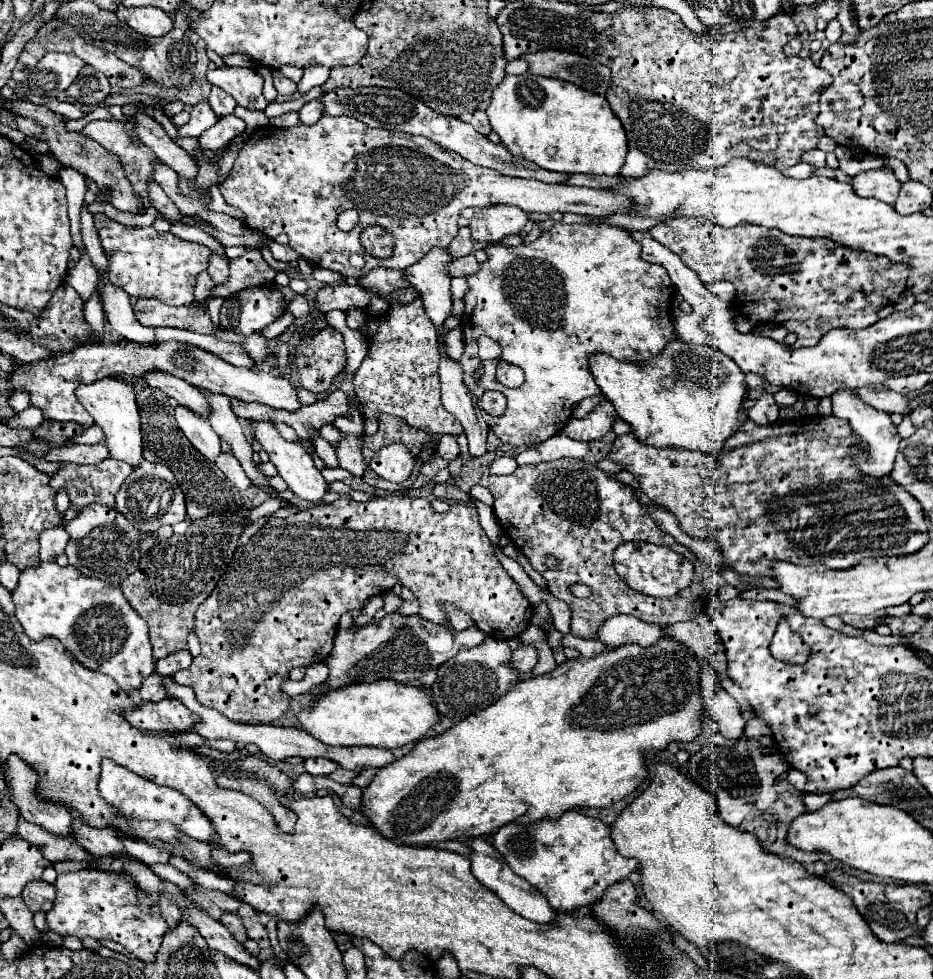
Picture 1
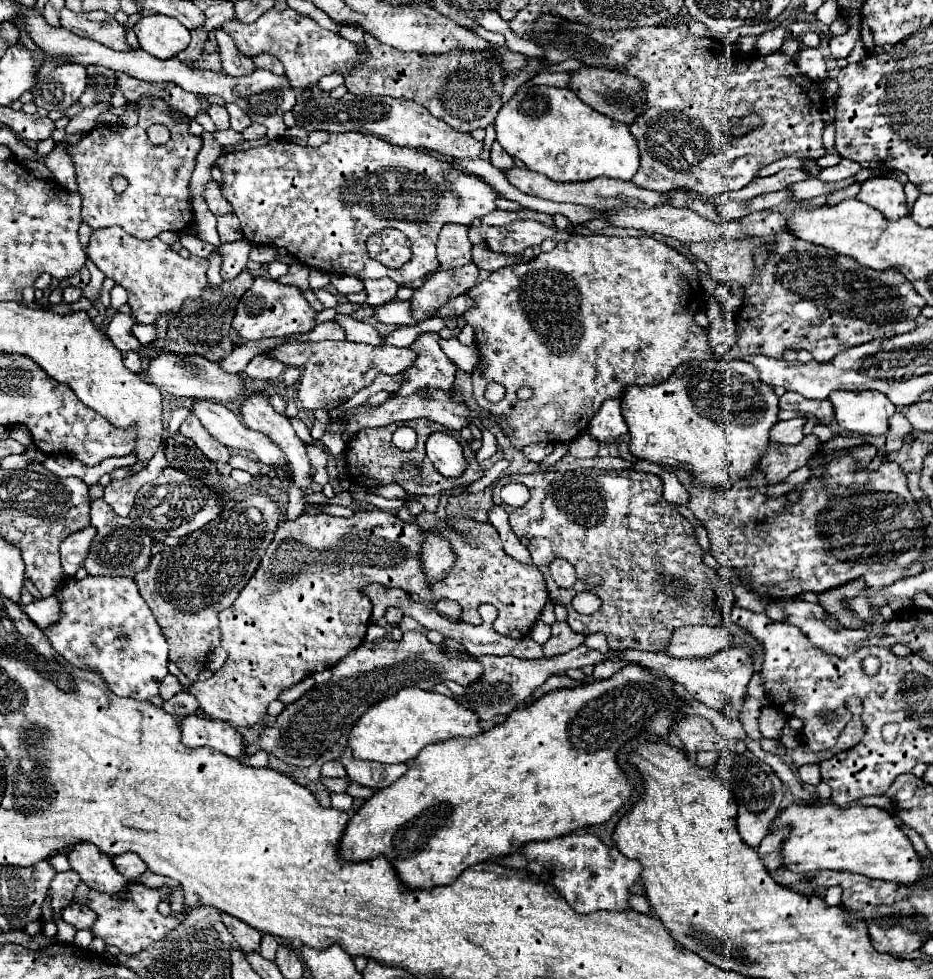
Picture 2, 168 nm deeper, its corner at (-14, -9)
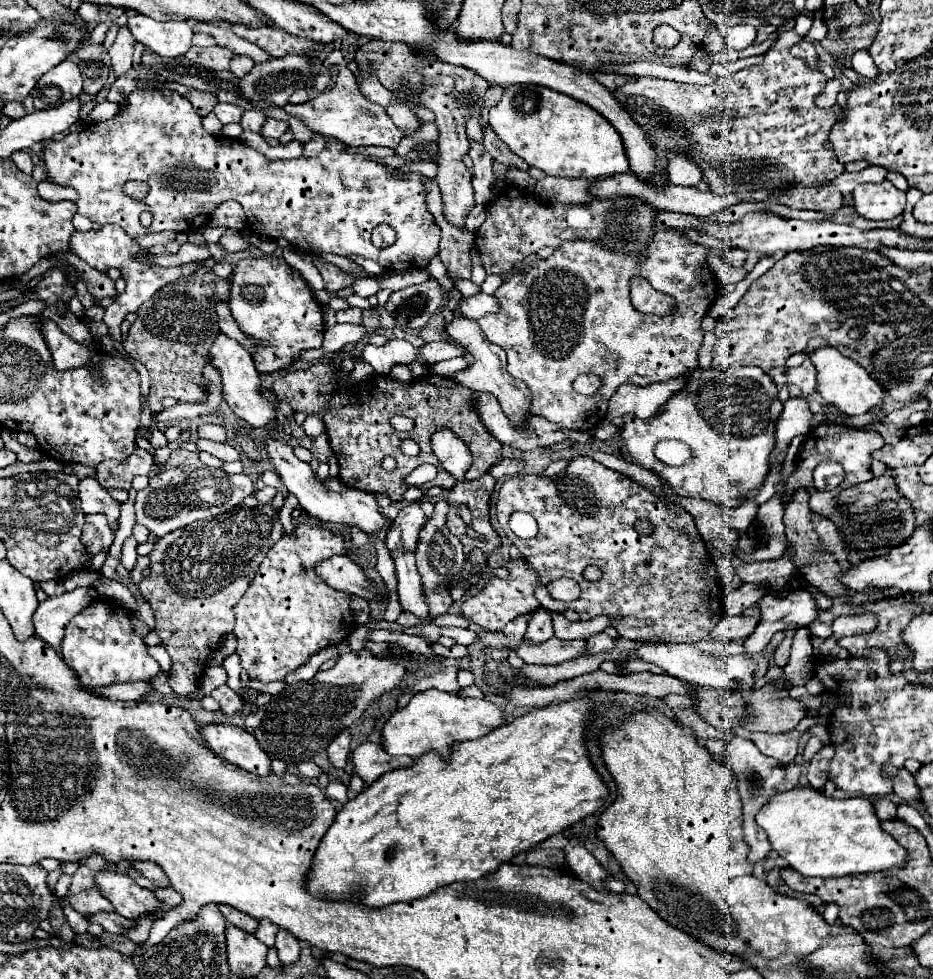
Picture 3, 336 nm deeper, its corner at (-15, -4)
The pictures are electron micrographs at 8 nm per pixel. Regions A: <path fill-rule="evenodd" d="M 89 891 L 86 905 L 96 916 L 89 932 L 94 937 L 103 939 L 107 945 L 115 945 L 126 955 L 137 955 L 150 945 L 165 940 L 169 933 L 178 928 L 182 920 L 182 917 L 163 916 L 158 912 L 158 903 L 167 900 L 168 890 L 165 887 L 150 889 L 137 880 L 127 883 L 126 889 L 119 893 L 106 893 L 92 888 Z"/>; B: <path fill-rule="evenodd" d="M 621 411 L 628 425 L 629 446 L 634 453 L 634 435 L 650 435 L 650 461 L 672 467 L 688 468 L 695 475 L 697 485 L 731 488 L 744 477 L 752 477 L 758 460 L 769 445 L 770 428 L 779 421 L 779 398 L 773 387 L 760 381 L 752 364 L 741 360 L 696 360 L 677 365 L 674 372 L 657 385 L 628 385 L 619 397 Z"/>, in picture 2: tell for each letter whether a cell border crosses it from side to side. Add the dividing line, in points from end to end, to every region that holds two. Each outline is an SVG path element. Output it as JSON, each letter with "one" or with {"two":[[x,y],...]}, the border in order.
{"A":"one","B":"one"}

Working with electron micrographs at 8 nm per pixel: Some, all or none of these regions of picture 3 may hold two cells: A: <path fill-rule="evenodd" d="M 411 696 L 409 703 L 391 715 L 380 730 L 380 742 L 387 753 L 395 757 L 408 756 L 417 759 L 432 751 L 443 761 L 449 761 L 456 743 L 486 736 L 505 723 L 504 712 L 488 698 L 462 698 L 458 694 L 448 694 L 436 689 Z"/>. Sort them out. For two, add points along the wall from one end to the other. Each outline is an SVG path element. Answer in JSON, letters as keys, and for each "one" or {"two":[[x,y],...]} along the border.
{"A":"one"}

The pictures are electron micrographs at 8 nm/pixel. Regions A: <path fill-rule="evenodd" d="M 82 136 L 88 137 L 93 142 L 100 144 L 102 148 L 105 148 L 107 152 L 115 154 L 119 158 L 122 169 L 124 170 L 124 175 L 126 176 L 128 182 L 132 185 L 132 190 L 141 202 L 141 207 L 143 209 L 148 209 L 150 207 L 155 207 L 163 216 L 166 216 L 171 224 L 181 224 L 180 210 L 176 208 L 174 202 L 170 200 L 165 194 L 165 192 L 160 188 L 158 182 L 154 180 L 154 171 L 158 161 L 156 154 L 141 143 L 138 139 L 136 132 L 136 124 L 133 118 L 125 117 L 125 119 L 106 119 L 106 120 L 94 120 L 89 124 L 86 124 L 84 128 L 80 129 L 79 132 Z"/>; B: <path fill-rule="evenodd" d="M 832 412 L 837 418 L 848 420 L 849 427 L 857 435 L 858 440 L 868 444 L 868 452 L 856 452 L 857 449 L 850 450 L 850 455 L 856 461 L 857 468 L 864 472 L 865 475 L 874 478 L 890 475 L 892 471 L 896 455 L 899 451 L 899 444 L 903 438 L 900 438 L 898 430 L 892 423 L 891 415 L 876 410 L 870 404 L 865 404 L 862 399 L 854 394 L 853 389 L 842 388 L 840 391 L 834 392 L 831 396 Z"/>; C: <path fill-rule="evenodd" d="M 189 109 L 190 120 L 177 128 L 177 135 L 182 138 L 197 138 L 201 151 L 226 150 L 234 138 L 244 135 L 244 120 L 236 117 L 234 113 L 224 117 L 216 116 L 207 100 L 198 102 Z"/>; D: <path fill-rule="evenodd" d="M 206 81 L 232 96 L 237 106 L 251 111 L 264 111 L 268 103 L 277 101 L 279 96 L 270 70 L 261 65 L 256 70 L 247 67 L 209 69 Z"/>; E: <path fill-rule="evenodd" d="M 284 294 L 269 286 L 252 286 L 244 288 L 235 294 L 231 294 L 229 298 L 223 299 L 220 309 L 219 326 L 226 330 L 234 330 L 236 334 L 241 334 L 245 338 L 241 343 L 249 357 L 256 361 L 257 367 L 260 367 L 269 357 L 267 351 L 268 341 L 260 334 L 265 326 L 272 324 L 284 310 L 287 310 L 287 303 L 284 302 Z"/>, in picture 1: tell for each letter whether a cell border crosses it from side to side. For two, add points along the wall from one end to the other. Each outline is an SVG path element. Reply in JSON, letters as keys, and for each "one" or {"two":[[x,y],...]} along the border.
{"A":{"two":[[153,180],[147,184],[149,201],[152,206]]},"B":"one","C":{"two":[[219,117],[208,127],[197,139]]},"D":{"two":[[255,70],[263,77],[262,94],[268,102]]},"E":"one"}

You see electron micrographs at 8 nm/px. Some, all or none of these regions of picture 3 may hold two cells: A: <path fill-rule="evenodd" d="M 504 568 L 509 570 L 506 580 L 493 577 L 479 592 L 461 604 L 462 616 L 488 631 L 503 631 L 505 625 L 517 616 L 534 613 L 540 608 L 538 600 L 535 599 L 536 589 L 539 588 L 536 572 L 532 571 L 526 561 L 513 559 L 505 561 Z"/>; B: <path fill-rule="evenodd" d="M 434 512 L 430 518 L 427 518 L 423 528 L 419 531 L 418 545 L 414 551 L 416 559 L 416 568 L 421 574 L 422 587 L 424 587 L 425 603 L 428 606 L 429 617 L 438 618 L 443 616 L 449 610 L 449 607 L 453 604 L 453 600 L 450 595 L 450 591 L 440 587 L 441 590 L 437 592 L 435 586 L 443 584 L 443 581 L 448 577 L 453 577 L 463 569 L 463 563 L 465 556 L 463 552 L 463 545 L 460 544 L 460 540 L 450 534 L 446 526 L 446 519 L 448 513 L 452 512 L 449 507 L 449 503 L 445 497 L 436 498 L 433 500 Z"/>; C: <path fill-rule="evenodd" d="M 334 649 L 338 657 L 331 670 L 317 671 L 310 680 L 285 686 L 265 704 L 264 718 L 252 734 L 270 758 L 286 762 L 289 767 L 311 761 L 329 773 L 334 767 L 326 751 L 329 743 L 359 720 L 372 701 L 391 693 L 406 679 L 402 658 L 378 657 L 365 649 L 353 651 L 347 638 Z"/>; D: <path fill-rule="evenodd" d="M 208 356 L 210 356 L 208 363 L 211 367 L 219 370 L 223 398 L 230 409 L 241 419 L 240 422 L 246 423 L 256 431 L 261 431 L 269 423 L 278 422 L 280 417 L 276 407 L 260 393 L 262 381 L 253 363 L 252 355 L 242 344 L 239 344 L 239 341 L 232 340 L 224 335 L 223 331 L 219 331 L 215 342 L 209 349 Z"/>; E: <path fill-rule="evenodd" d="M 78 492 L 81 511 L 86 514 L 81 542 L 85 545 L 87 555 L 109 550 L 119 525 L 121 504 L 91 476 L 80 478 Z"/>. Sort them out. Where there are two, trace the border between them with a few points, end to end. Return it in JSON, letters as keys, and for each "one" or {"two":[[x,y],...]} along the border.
{"A":"one","B":"one","C":"one","D":"one","E":{"two":[[86,515],[88,513],[102,513],[114,531]]}}

